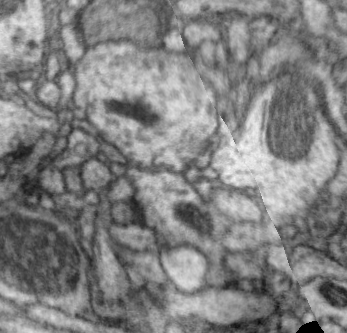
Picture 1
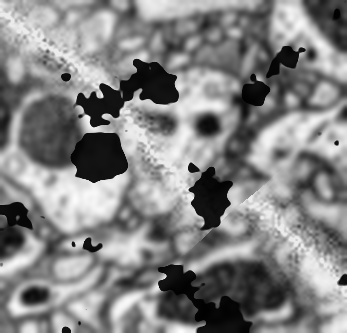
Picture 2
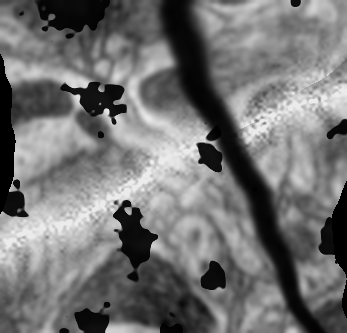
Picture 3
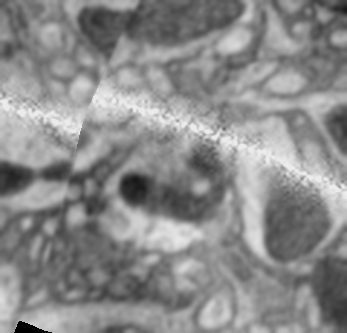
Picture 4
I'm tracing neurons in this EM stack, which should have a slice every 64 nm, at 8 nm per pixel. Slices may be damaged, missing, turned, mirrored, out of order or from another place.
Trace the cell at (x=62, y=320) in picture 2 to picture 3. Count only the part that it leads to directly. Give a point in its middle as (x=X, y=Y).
(x=273, y=316)

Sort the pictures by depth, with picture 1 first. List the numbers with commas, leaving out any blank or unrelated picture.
1, 2, 4, 3

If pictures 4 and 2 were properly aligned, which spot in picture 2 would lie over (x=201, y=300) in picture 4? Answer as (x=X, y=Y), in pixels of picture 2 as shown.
(x=117, y=34)

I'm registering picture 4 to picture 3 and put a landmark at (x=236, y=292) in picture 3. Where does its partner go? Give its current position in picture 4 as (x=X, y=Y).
(x=253, y=44)

